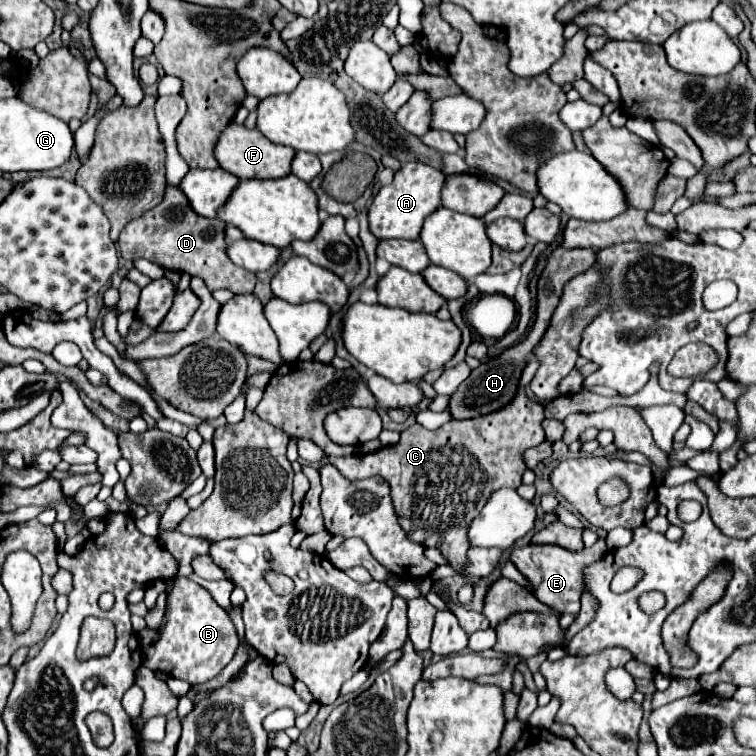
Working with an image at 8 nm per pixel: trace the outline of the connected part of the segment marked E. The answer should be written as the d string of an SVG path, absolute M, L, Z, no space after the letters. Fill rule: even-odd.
M599 538L593 547L587 547L581 553L569 553L567 549L561 549L555 545L527 545L527 547L515 549L511 553L511 561L519 569L519 573L529 581L533 595L541 603L557 609L559 613L577 613L579 593L583 593L583 569L599 561L605 555L605 551L608 549L602 538Z

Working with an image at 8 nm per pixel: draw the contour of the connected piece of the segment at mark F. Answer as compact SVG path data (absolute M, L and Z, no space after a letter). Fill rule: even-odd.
M233 123L219 137L215 145L215 157L221 169L233 173L239 179L281 179L291 175L291 161L295 159L295 149L275 145L259 129L247 129Z

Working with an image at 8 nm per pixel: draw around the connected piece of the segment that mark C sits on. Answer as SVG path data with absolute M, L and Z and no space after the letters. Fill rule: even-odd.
M533 353L528 357L517 395L499 411L463 421L453 419L433 431L415 423L401 433L397 445L381 447L379 451L365 455L329 457L329 463L347 479L383 477L391 487L393 507L409 541L439 549L447 563L459 575L467 577L467 551L471 547L467 531L471 521L483 509L493 491L501 487L517 489L521 485L521 475L527 469L523 453L545 441L545 431L541 427L545 419L545 405L531 401L525 393L525 384L531 382L539 368L539 361L535 359L537 357ZM463 449L467 449L471 459L475 459L485 471L485 483L475 483L475 467L463 467Z

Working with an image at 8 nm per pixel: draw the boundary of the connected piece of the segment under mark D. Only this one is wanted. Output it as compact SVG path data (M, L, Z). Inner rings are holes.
M169 185L157 207L129 221L129 225L121 231L117 245L123 259L135 261L143 257L163 269L175 269L179 273L189 273L191 277L201 277L209 291L229 289L233 293L253 293L257 277L229 259L225 227L225 221L205 219L193 213L185 193L177 185Z

